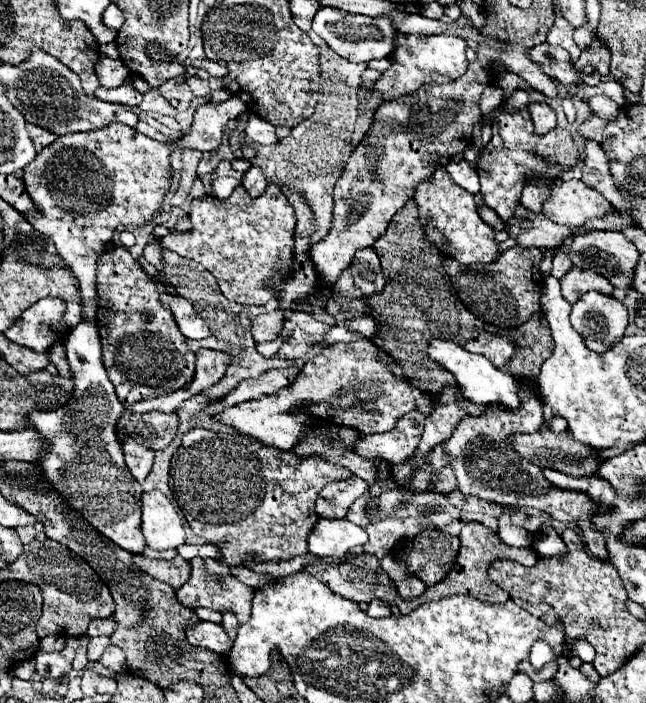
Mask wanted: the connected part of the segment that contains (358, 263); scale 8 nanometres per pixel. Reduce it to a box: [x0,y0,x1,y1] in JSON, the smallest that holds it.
[351,248,385,296]

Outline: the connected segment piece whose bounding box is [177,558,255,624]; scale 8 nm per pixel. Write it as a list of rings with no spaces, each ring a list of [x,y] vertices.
[[[193,558],[191,560],[193,572],[189,582],[177,590],[177,600],[187,606],[187,608],[211,608],[217,612],[233,612],[239,620],[239,624],[245,624],[251,618],[251,600],[253,600],[253,588],[241,584],[235,576],[231,576],[227,564],[219,564],[215,560],[203,560],[203,558]]]

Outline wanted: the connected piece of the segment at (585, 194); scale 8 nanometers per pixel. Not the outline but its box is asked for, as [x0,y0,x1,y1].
[543,180,611,228]

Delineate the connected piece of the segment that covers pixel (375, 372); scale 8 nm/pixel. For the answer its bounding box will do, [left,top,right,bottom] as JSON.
[217,342,415,450]

